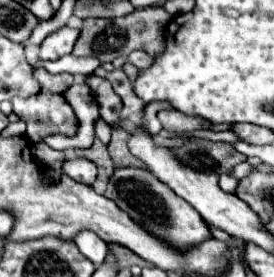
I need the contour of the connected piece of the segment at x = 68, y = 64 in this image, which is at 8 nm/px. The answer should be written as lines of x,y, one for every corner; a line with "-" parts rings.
70,54
56,62
38,60
34,64
34,68
46,68
48,72
70,72
70,74
90,74
98,66
100,66
100,62
96,58
74,58

